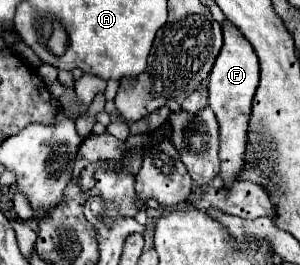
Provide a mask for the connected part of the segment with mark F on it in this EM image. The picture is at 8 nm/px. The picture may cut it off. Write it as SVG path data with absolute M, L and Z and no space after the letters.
M223 21L223 49L211 69L209 75L209 107L215 111L221 131L221 179L225 181L225 187L237 181L237 173L243 169L243 155L245 155L245 143L247 143L247 127L251 117L251 101L259 83L259 61L253 53L253 47L245 41L241 31L231 23Z

